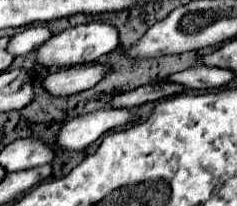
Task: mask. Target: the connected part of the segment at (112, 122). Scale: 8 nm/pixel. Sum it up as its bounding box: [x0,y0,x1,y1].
[57,108,137,150]

